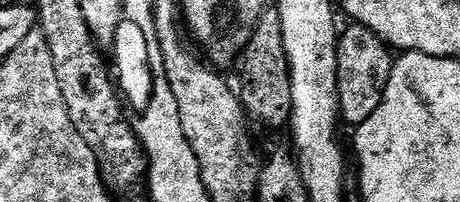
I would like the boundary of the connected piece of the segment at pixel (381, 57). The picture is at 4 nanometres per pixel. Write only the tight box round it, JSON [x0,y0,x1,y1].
[337,23,393,126]

